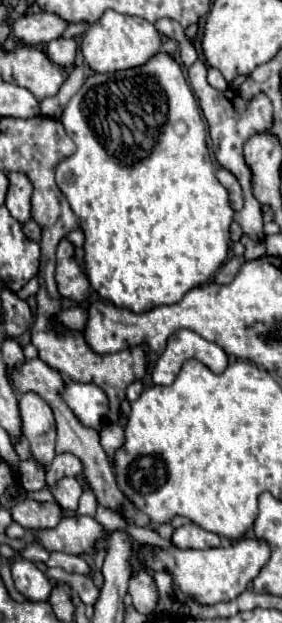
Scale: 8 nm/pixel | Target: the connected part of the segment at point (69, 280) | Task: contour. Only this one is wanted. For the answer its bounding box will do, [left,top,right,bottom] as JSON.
[55,239,91,303]

